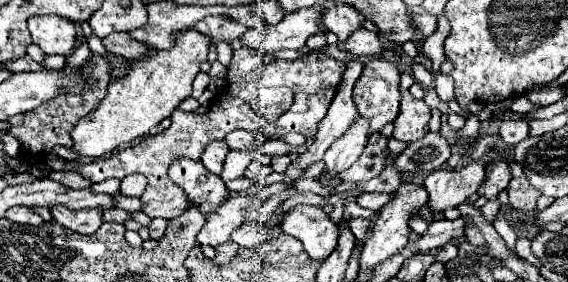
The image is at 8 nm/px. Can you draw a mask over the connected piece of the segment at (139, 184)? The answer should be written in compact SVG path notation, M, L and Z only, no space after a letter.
M131 174L131 182L121 182L121 190L131 190L131 196L141 196L145 192L145 184L147 184L147 178L141 176L141 174Z

